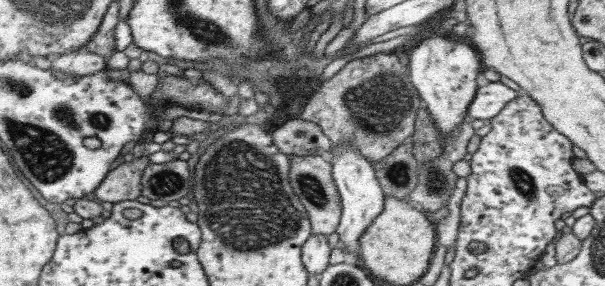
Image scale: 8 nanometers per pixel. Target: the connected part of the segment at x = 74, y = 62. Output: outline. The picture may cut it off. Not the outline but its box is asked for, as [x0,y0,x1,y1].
[50,47,106,76]

